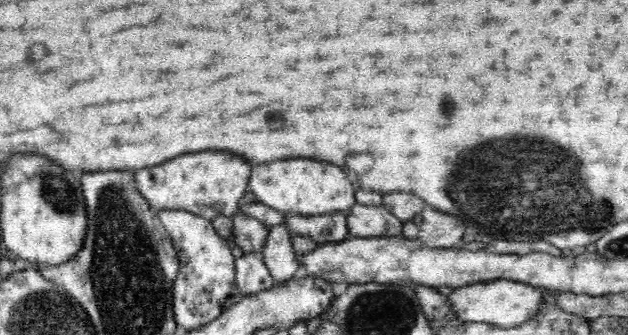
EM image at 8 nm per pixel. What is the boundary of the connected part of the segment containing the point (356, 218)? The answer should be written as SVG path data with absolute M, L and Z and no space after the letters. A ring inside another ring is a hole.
M354 205L354 209L348 215L348 227L350 237L358 239L370 239L370 237L388 237L388 235L400 235L402 237L402 225L404 221L392 215L384 207L368 207L368 205Z

